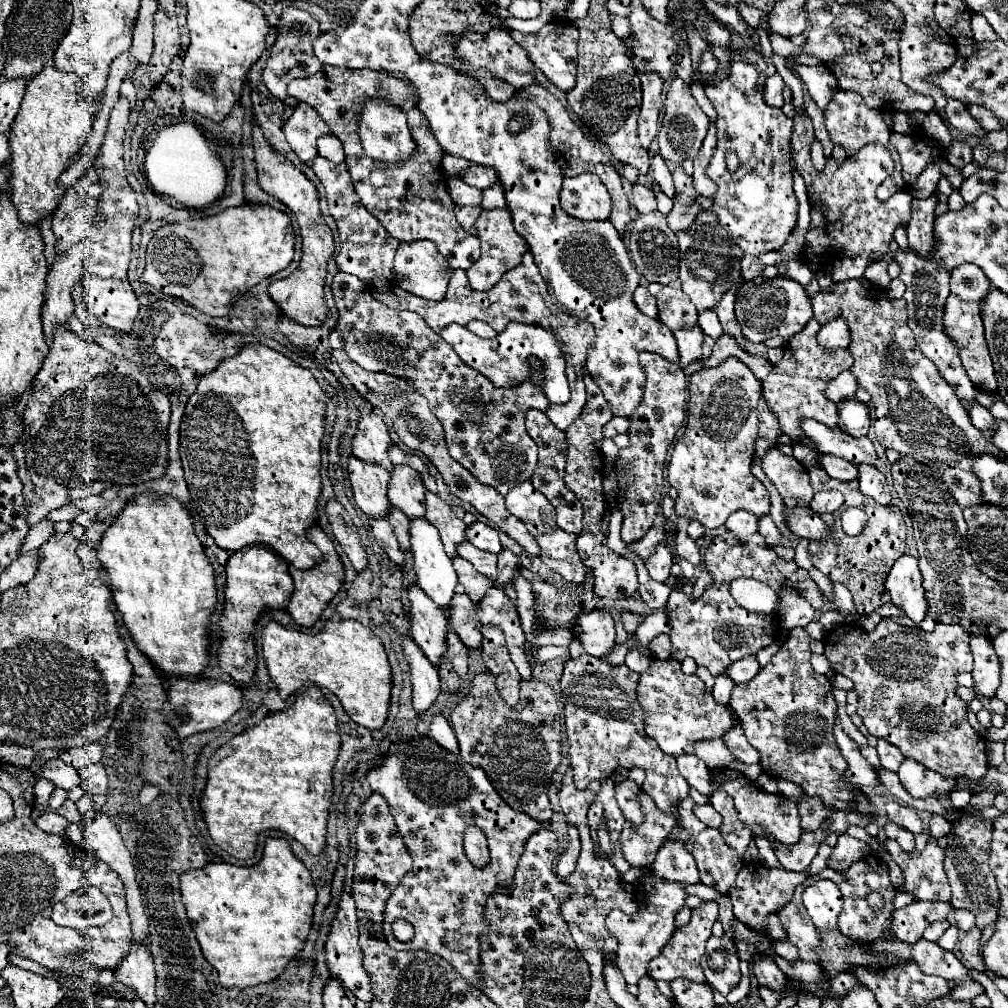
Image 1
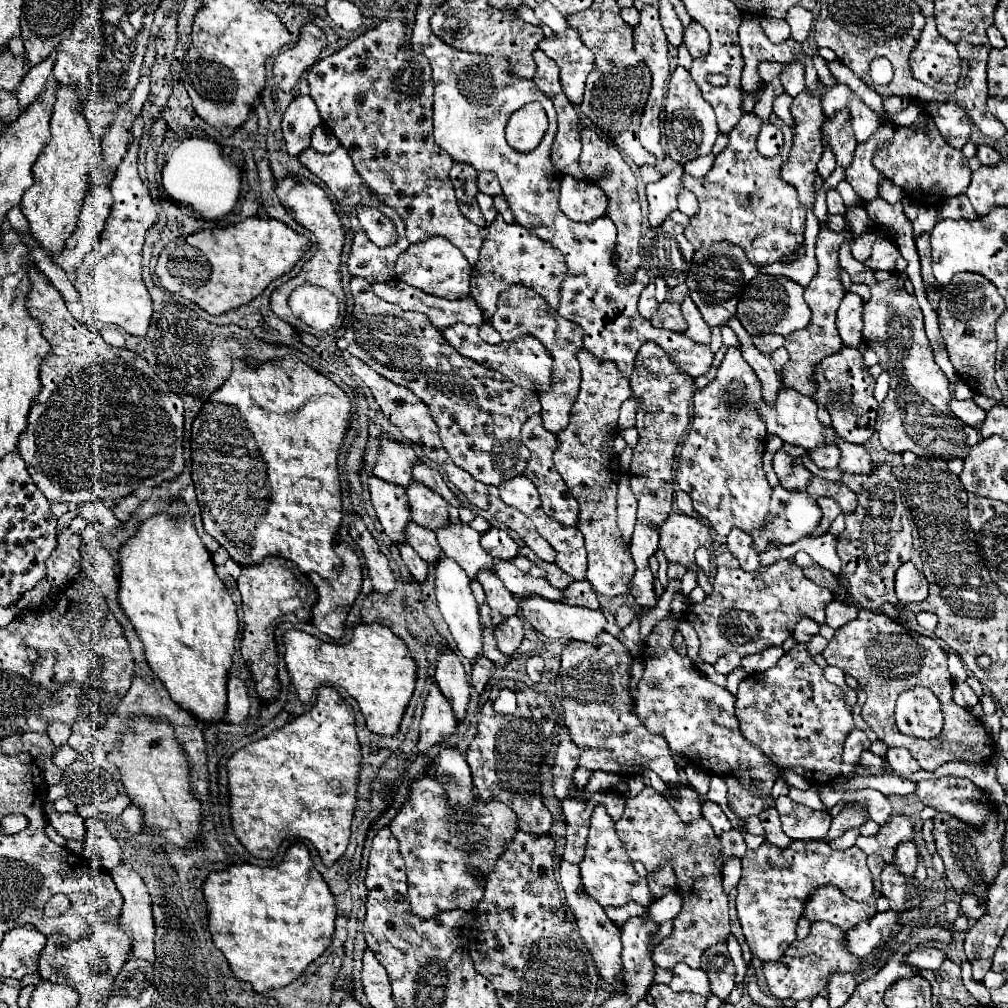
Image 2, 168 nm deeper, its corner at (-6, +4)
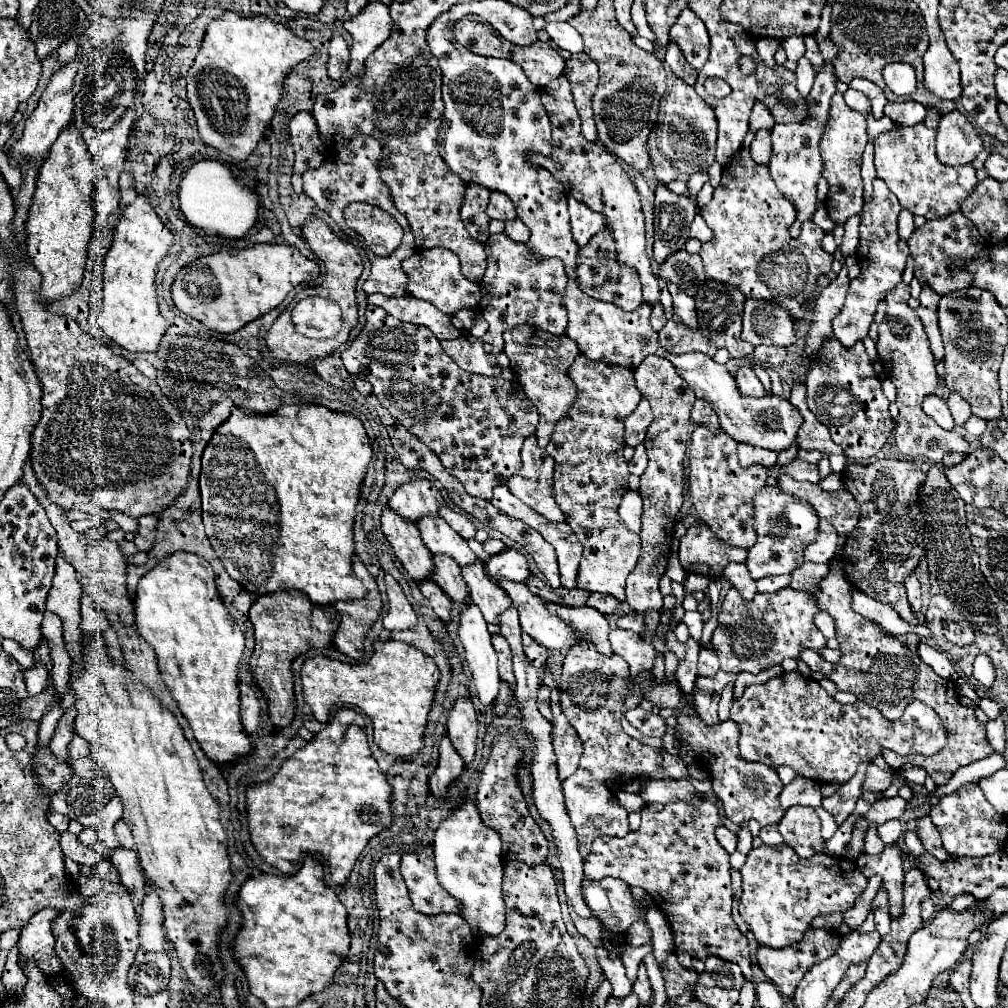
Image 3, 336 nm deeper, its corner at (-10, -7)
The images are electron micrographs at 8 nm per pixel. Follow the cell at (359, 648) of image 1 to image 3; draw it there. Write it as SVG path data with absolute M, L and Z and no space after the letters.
M374 642L374 654L366 664L346 664L316 656L302 666L304 700L318 722L328 722L334 706L354 706L368 714L374 726L374 742L392 756L412 756L424 748L424 730L440 680L436 662L422 650L398 642Z

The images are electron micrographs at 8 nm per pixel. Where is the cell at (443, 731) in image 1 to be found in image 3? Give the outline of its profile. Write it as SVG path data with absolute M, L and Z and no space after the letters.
M466 798L462 808L440 824L434 838L434 862L440 886L462 904L460 916L468 922L476 938L498 936L504 928L506 908L500 892L502 884L502 842L482 824L478 808Z

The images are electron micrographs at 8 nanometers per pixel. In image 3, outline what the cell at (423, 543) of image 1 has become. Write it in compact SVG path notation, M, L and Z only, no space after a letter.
M464 604L458 628L462 646L466 650L466 662L472 670L478 698L484 708L492 710L500 688L498 658L490 642L490 632L476 604Z

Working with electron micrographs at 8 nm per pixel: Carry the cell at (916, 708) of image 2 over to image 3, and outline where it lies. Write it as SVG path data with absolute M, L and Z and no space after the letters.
M784 672L782 676L768 680L762 686L750 686L742 698L734 700L730 706L730 720L740 726L740 756L748 762L762 762L770 768L780 764L790 766L796 774L802 774L818 784L826 782L848 782L860 762L872 762L884 750L894 750L900 756L908 754L934 754L946 746L946 732L938 714L922 702L912 702L904 716L898 720L886 720L876 708L858 700L854 704L838 704L826 690L812 678L802 676L800 672Z

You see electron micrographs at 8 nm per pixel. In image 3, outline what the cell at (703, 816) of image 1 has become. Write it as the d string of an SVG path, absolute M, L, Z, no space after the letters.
M720 826L720 828L716 830L716 838L718 838L718 842L722 844L722 848L724 848L728 854L732 854L732 852L736 850L736 834L730 832L728 828Z

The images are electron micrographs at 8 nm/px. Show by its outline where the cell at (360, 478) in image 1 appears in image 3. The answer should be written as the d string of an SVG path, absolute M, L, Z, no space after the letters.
M384 508L382 530L408 576L418 584L430 580L434 574L434 560L430 550L426 550L422 544L418 526L406 524L406 520L400 520L394 510Z

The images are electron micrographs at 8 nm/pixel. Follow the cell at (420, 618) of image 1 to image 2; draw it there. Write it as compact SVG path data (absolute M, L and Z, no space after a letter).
M442 647L436 659L436 673L434 679L442 693L448 697L456 719L462 721L466 707L468 707L468 697L470 697L470 687L466 681L466 671L460 661L460 657L450 649Z

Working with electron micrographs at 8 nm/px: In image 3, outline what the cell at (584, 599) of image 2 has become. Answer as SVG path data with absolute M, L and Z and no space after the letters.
M590 594L590 600L588 600L588 606L590 608L596 608L598 612L602 612L604 616L610 616L610 614L614 614L616 610L618 610L618 606L620 606L622 602L620 600L616 600L614 596L606 596L606 594Z

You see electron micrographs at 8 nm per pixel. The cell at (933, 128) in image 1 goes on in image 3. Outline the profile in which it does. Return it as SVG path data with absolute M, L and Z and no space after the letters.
M948 112L942 116L936 136L936 154L942 164L970 164L982 148L980 134L962 112Z

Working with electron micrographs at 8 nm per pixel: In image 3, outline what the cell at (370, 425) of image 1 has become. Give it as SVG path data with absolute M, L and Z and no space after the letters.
M414 480L410 484L402 484L400 490L394 492L390 500L390 508L408 522L418 524L424 516L438 516L444 498L438 488L432 488L428 480Z

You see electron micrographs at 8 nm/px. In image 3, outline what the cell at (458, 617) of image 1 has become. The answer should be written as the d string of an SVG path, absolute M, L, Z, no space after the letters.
M494 636L492 638L492 646L498 652L498 666L500 666L500 678L504 682L508 682L514 688L514 672L512 672L512 652L510 646L506 644L506 640L502 640L502 636Z

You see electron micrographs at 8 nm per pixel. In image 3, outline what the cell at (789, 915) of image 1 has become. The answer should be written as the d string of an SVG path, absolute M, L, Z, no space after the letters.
M878 876L868 878L868 886L866 886L866 890L858 896L856 904L854 904L850 910L844 912L844 922L846 922L852 930L854 930L856 926L860 926L860 924L866 920L866 916L868 916L868 912L870 912L870 906L872 906L872 898L876 896L878 888L880 888L880 880L878 880Z

